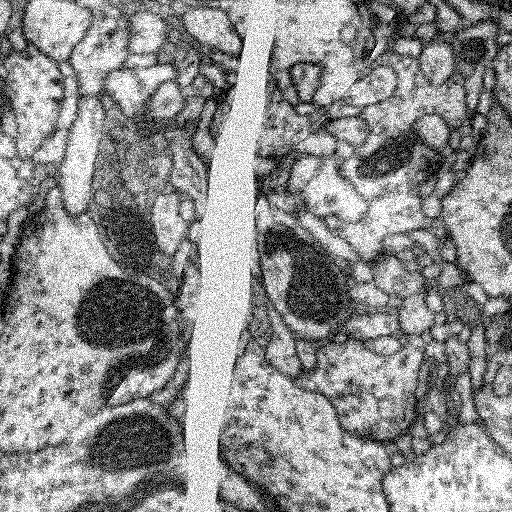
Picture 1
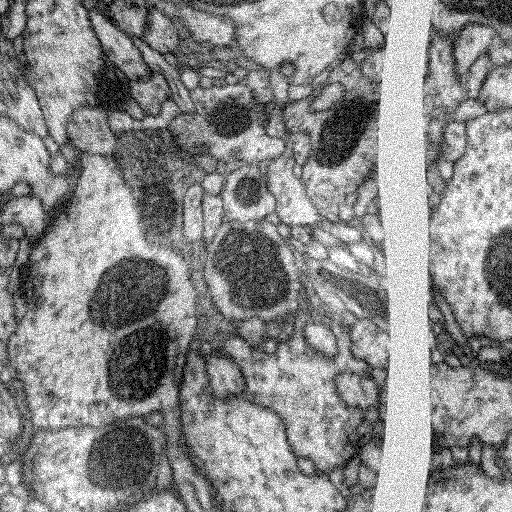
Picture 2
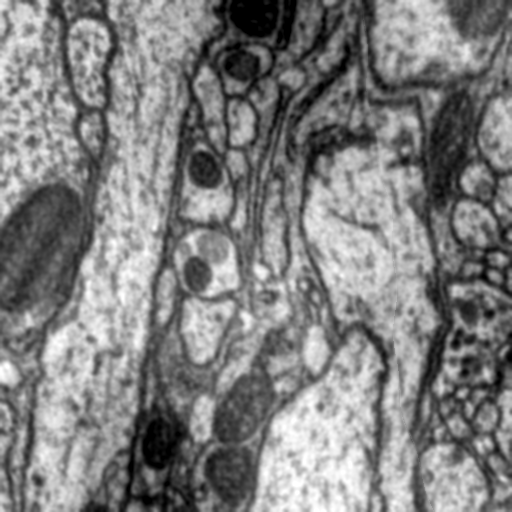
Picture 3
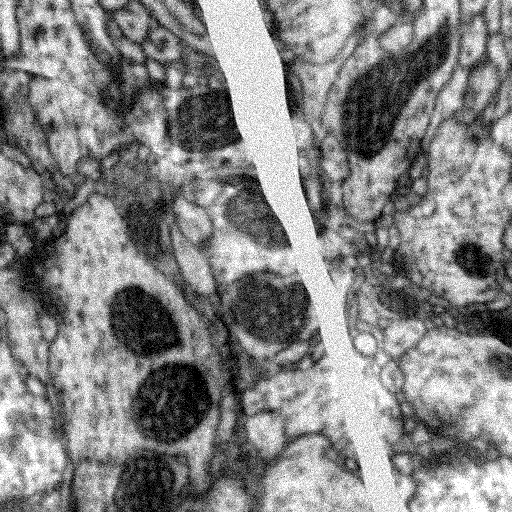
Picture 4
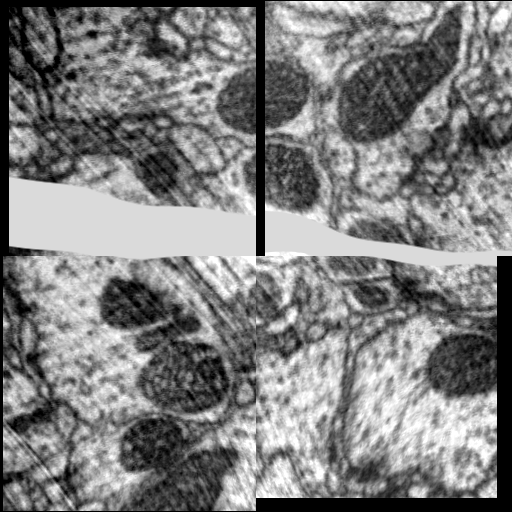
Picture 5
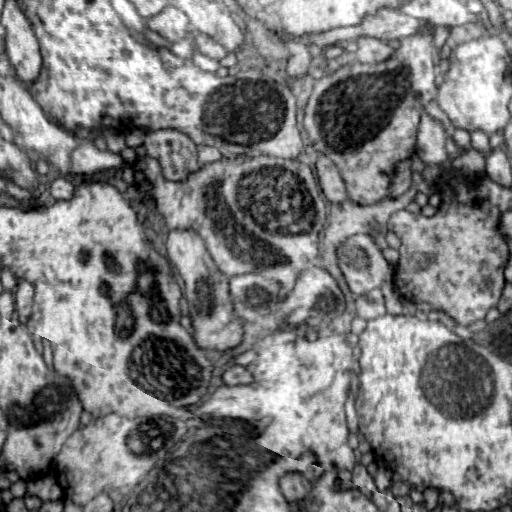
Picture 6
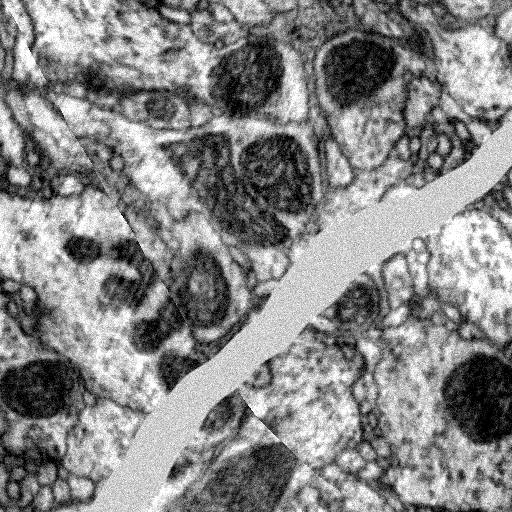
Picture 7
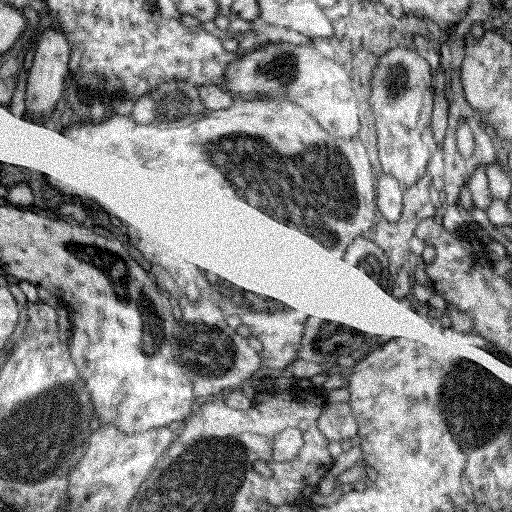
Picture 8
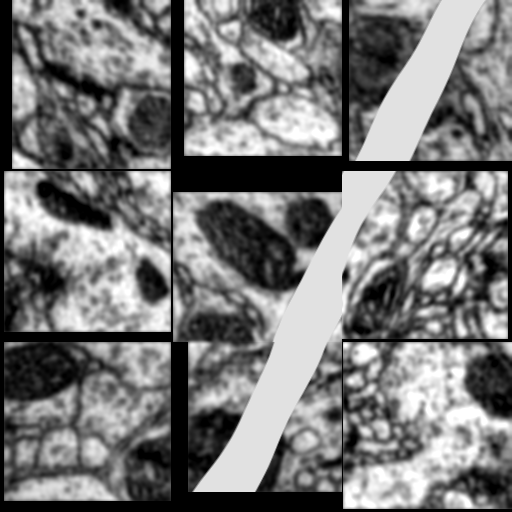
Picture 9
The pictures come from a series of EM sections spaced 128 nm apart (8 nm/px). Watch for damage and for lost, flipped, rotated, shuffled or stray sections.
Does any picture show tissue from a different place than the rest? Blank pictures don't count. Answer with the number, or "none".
3

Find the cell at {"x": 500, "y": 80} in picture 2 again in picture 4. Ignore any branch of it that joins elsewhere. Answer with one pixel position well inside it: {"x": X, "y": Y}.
{"x": 486, "y": 82}

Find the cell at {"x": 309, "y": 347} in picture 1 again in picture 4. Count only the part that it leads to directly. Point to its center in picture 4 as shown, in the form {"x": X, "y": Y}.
{"x": 293, "y": 354}

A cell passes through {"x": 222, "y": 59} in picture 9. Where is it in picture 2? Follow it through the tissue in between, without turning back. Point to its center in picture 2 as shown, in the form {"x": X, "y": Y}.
{"x": 127, "y": 15}

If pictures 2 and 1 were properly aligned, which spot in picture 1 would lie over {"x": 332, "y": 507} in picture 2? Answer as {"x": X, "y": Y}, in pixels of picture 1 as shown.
{"x": 386, "y": 477}

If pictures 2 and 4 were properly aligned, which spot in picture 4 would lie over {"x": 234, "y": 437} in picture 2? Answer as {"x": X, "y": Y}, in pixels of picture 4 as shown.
{"x": 263, "y": 454}

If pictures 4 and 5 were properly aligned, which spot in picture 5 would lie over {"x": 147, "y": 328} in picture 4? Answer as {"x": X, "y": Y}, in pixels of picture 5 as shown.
{"x": 149, "y": 317}

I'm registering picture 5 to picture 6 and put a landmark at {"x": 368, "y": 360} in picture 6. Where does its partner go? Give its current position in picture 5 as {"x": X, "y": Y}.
{"x": 362, "y": 363}

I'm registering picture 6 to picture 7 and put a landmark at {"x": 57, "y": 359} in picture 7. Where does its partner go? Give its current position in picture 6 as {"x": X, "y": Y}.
{"x": 68, "y": 372}

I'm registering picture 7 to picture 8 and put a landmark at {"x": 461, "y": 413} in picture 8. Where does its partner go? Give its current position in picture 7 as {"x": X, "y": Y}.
{"x": 473, "y": 410}

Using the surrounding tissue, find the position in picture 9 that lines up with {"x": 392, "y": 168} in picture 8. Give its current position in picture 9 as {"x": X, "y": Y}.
{"x": 419, "y": 188}

